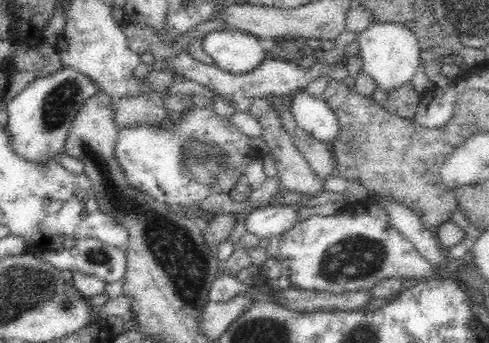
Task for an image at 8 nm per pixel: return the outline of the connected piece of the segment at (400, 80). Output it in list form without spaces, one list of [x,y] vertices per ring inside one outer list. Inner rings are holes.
[[[372,23],[364,31],[357,34],[357,41],[359,43],[360,55],[363,59],[363,66],[361,71],[364,71],[374,84],[376,84],[376,95],[381,96],[381,99],[396,92],[398,89],[403,88],[411,83],[412,77],[416,73],[419,66],[419,53],[421,52],[418,47],[418,42],[414,34],[407,28],[406,25],[394,25],[393,23]]]

